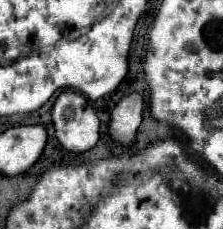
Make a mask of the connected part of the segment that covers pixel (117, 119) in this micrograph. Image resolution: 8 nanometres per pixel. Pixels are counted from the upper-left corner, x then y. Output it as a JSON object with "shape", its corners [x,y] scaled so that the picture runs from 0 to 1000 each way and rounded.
{"shape":[[[587,406],[552,424],[498,485],[498,590],[543,624],[587,624],[641,528],[650,424],[632,406]]]}

